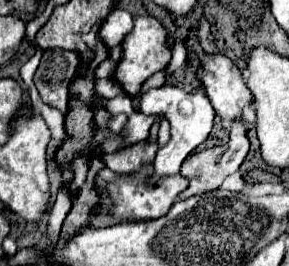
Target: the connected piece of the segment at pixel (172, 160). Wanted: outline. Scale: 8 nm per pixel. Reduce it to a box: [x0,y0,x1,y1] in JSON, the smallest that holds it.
[131,85,215,187]

